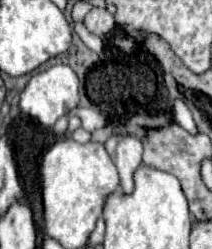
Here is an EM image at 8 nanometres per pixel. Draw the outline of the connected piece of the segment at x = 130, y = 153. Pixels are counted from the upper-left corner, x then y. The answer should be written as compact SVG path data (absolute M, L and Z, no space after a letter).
M113 136L107 140L105 148L107 148L113 164L119 170L121 190L125 194L131 194L135 188L133 174L141 166L141 154L143 154L141 142L133 140L133 136Z

